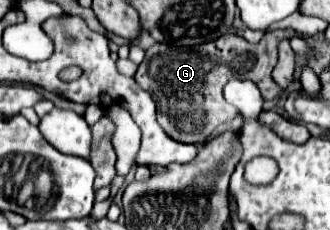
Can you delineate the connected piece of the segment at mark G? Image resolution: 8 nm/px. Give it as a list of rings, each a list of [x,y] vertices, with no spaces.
[[[285,28],[285,30],[271,30],[269,34],[265,34],[261,38],[259,44],[249,44],[245,38],[237,36],[237,34],[225,34],[221,38],[217,38],[215,42],[207,42],[195,48],[177,48],[177,46],[169,46],[169,44],[153,44],[147,52],[145,52],[145,60],[139,64],[139,72],[135,74],[135,80],[141,82],[141,88],[147,88],[147,92],[151,92],[159,104],[157,116],[175,116],[175,140],[177,142],[187,142],[187,144],[201,144],[207,142],[209,136],[213,134],[215,128],[219,128],[225,122],[231,122],[233,118],[239,116],[237,108],[231,108],[225,98],[223,98],[223,86],[229,80],[251,80],[257,82],[257,86],[261,88],[261,96],[263,100],[275,100],[283,90],[281,86],[271,78],[271,72],[277,64],[277,46],[281,40],[291,40],[291,38],[301,38],[299,32],[295,32],[293,28]]]

